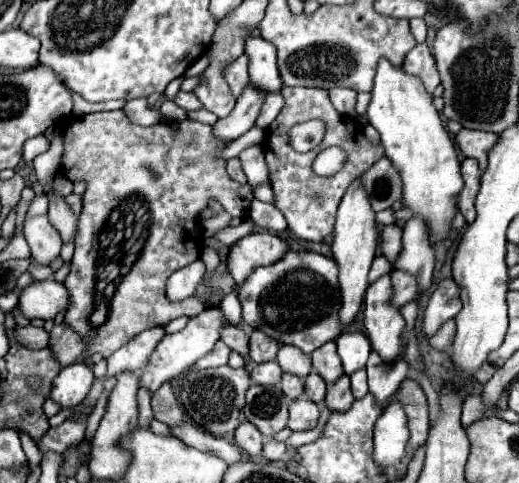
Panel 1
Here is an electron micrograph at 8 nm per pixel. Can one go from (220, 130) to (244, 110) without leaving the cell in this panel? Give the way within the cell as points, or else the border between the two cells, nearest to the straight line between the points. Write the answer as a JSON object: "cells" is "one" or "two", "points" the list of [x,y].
{"cells":"one","points":[[236,124]]}

